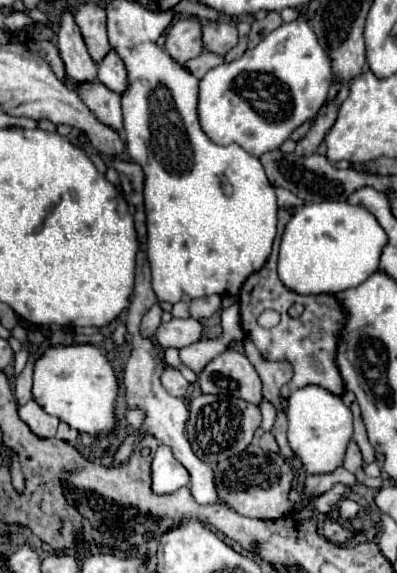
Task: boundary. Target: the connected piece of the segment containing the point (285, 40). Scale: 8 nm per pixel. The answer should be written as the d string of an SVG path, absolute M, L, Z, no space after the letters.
M301 17L293 23L283 23L279 29L275 29L273 33L269 33L257 47L245 51L245 55L233 63L223 63L215 69L211 69L203 79L201 79L201 85L199 85L199 121L201 121L201 129L207 133L207 137L211 141L215 141L217 145L231 145L231 143L237 143L241 145L243 149L247 149L247 153L251 153L253 157L261 157L263 153L267 151L273 151L273 149L279 149L283 141L289 139L289 135L301 127L305 121L311 121L317 111L323 107L325 99L327 99L327 93L329 93L329 87L331 87L331 61L327 57L327 53L323 51L323 47L317 43L317 37L313 33L313 29L309 27L309 23Z

